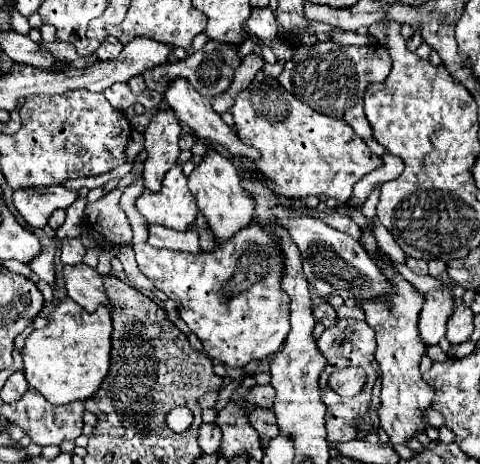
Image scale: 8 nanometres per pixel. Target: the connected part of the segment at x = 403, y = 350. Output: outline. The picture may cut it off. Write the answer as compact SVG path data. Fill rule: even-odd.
M368 223L366 229L362 229L360 243L372 255L372 259L376 259L376 265L380 265L380 271L384 273L384 277L388 277L388 281L392 281L396 289L392 297L360 301L366 315L366 323L374 329L376 341L378 341L374 359L378 361L380 371L382 371L382 389L380 389L382 405L378 409L380 427L388 433L390 443L396 445L396 443L404 443L408 437L414 437L416 431L426 427L422 411L428 409L434 399L434 389L426 381L422 381L422 373L420 373L420 357L424 355L426 345L418 337L418 313L424 305L424 295L412 283L408 283L392 267L392 259L380 251L374 237L372 223ZM378 255L382 255L382 259L378 259Z

